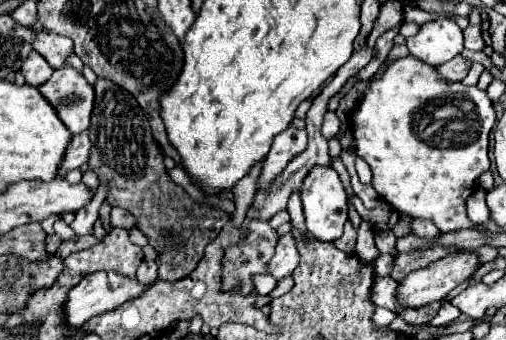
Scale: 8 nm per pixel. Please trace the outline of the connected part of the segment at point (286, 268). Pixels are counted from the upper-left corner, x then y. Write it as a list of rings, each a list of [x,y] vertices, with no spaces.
[[[285,234],[279,238],[277,248],[275,248],[275,256],[271,258],[269,264],[269,274],[277,280],[293,274],[293,270],[299,264],[299,252],[297,252],[297,242],[293,238],[293,234]]]

